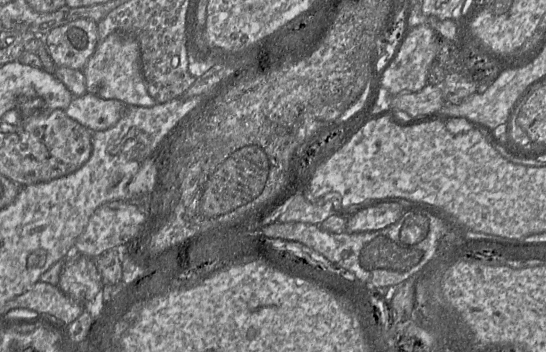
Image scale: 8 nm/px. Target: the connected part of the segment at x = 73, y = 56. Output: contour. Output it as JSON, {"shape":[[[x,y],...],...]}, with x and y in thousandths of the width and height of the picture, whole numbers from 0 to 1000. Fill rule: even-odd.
{"shape":[[[141,54],[95,82],[81,119],[104,190],[152,199],[179,125],[178,65]]]}

